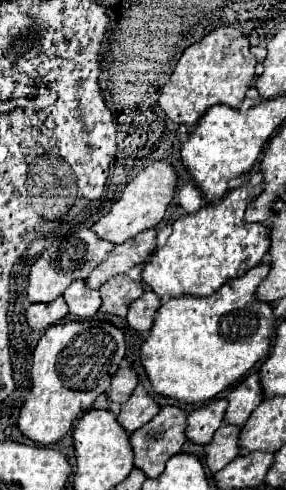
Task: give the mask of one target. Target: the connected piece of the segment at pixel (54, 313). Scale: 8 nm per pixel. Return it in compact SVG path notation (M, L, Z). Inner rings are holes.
M63 298L51 304L31 304L25 312L27 322L33 330L45 330L67 316L67 302Z

